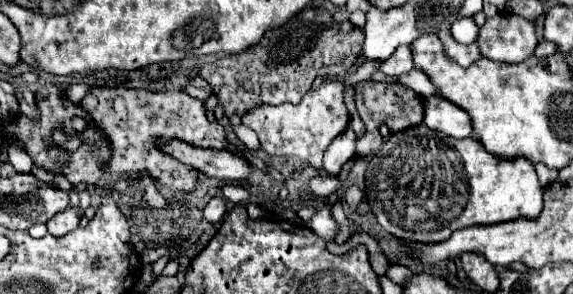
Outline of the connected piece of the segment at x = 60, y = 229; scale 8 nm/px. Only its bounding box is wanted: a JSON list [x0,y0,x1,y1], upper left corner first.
[46,210,80,238]

